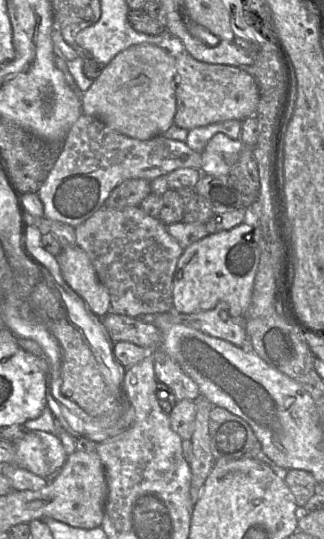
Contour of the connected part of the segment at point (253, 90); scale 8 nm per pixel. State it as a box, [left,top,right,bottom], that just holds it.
[174,42,259,130]

